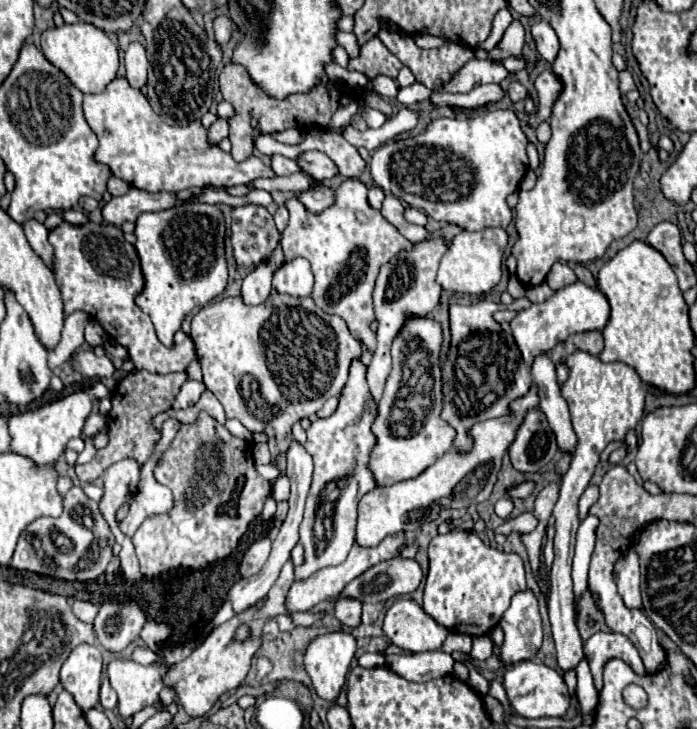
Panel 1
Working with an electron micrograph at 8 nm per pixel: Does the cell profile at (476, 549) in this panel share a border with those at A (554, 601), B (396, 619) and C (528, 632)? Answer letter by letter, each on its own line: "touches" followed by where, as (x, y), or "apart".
A: apart
B: touches (434, 619)
C: touches (509, 604)

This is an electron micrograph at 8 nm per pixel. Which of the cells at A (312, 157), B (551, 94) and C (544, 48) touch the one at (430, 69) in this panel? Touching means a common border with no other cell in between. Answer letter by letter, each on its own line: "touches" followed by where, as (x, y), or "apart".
A: apart
B: apart
C: apart

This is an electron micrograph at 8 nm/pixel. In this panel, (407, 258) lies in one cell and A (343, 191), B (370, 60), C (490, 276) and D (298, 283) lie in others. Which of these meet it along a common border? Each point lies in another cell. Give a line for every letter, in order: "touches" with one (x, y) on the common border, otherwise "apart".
A: touches (378, 275)
B: apart
C: touches (438, 267)
D: apart

